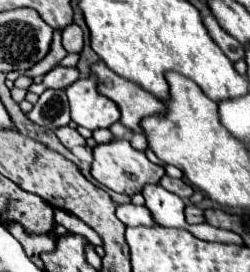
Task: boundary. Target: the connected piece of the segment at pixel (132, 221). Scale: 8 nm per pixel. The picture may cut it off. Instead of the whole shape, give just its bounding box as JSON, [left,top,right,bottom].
[117,203,155,227]

